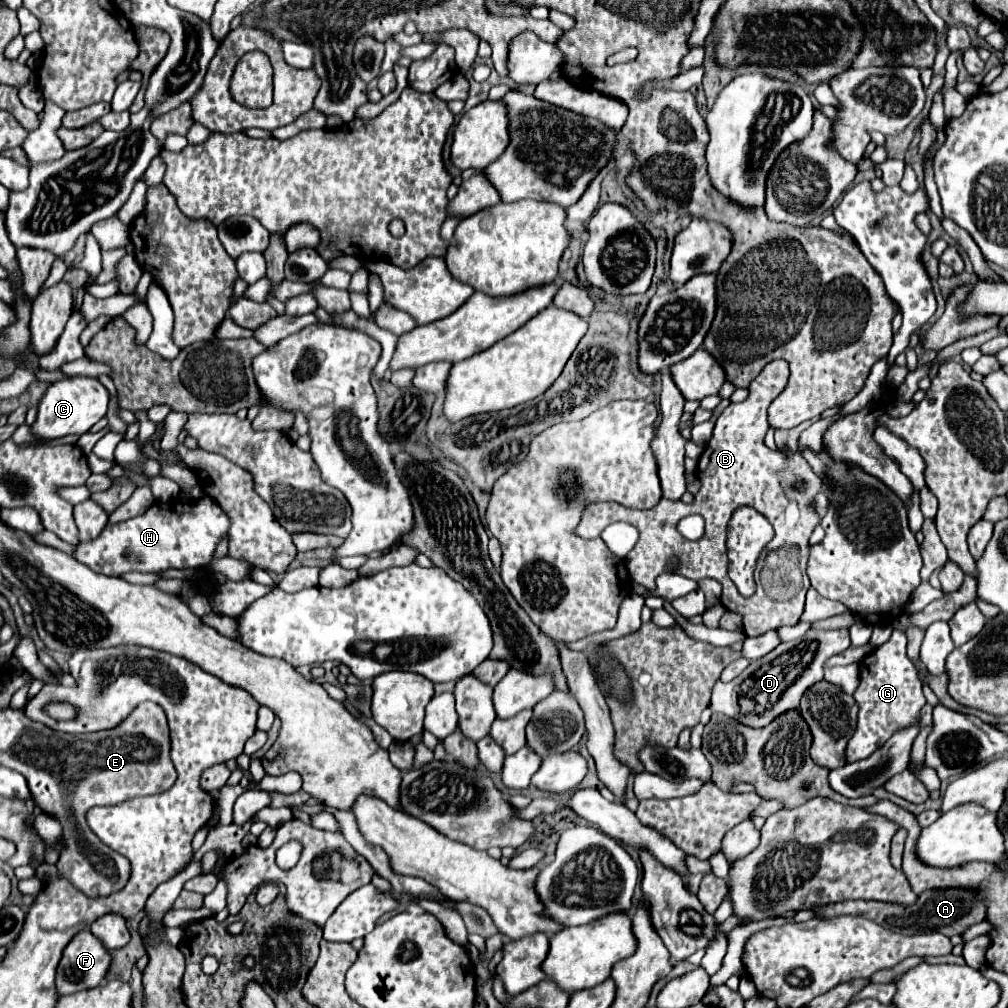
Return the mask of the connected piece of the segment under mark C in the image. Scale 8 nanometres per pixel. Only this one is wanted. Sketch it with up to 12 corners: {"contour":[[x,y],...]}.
{"contour":[[95,377],[49,385],[31,431],[83,435],[105,417],[109,391]]}

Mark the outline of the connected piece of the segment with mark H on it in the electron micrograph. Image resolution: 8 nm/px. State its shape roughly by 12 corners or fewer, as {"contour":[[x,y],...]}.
{"contour":[[209,497],[155,503],[73,557],[95,573],[200,568],[229,535]]}

